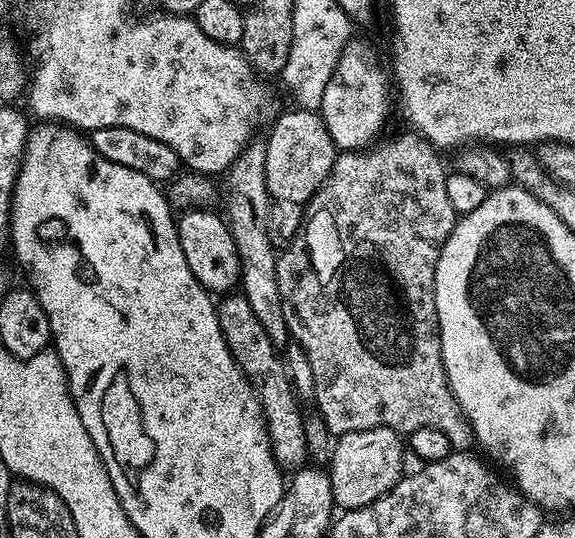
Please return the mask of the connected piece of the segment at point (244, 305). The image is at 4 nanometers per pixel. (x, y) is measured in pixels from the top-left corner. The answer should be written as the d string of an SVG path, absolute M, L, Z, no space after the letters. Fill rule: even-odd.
M228 293L218 299L215 315L233 360L257 387L259 402L263 405L263 418L267 421L267 435L271 441L271 451L276 462L287 472L295 472L306 467L309 459L303 423L305 414L304 411L299 411L300 399L292 389L277 348L271 343L269 336L265 336L265 328L261 328L257 315L253 313L253 308L249 305L249 300L245 300L242 293Z

